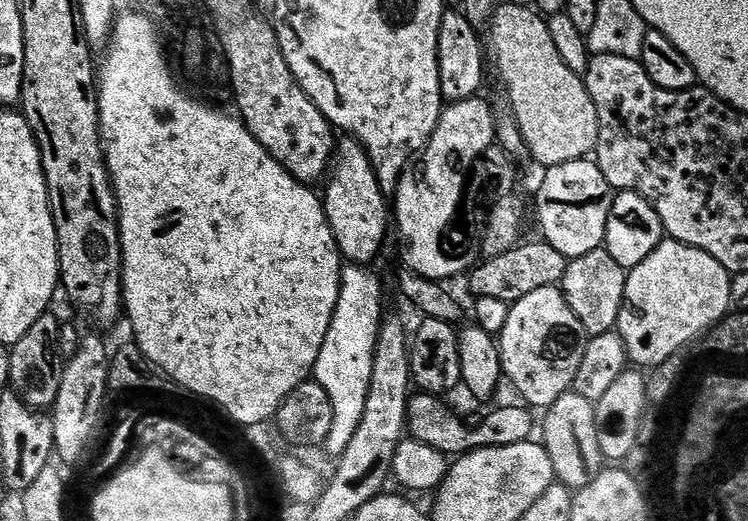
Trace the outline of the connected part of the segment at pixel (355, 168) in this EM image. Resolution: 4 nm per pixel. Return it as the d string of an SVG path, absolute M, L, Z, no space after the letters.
M344 138L334 148L334 167L328 193L323 193L324 213L336 246L345 261L356 266L368 266L375 256L381 255L384 235L390 230L386 194L380 189L378 178L372 169L368 155L357 140Z

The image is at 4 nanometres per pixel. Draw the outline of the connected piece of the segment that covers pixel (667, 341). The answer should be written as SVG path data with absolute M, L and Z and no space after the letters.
M665 238L660 241L660 244L654 251L646 257L642 263L638 266L634 266L628 272L628 281L626 282L626 290L624 291L624 305L620 308L620 323L618 325L618 331L620 338L624 343L626 350L628 351L629 361L636 366L644 366L640 364L659 364L664 366L673 359L675 352L679 348L684 348L692 339L703 337L705 333L711 329L712 325L720 323L725 316L729 315L732 308L732 276L726 271L722 265L714 258L710 258L710 254L706 254L702 250L698 250L694 246L686 246L682 242L671 238Z

